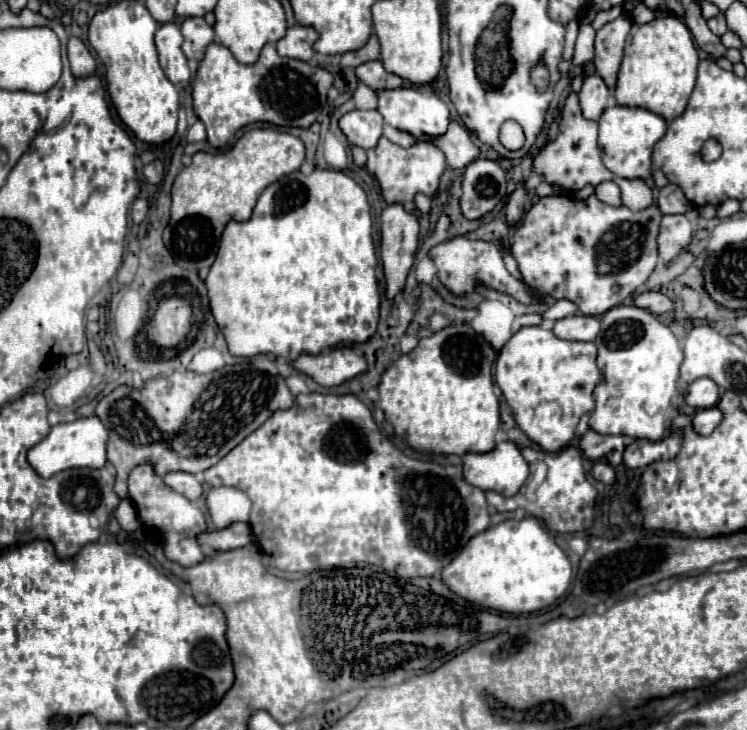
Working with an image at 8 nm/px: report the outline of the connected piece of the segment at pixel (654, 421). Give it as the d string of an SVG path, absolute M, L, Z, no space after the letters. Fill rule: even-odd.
M615 306L607 310L607 314L603 314L601 330L595 342L599 344L597 364L601 366L603 382L593 390L595 412L591 414L589 426L599 434L625 434L633 438L661 440L665 434L665 414L663 412L669 408L671 398L677 390L679 368L683 362L683 350L679 346L679 340L671 332L671 328L661 324L647 310L641 310L635 306ZM625 344L637 344L637 350L631 352L629 348L625 348Z

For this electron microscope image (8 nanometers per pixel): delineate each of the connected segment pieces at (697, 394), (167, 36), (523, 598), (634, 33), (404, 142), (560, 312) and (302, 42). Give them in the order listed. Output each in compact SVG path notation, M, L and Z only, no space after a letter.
M699 378L687 386L685 402L697 410L713 408L719 402L719 388L711 378Z
M169 22L169 24L161 24L157 34L155 34L155 44L159 50L159 60L161 66L167 74L167 78L173 84L179 82L187 82L191 78L191 70L187 66L187 58L181 50L183 44L183 36L177 24Z
M533 516L505 520L479 532L441 570L443 582L459 598L505 614L535 612L551 606L567 592L571 576L573 570L567 554Z
M659 14L659 18L647 24L633 24L627 36L625 56L615 86L617 104L645 108L671 122L683 114L689 102L689 96L695 88L697 64L699 54L693 36L681 18Z
M385 126L383 134L385 134L389 140L393 140L395 144L399 144L399 146L411 146L411 144L417 142L417 138L413 138L411 134L401 132L401 130L395 130L395 128L391 128L391 126Z
M559 300L559 302L555 302L553 306L549 306L549 310L547 312L543 312L541 316L543 316L543 320L561 320L561 318L565 318L565 316L573 316L577 312L577 306L573 304L573 302L567 302L567 300Z
M295 26L295 28L289 28L287 34L275 46L277 46L279 56L309 62L315 56L313 44L317 38L319 38L317 30L307 28L307 26Z

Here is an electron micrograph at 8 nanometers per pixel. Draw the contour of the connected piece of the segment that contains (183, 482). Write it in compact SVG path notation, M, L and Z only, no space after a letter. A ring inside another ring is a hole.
M171 472L171 474L165 474L163 476L163 482L167 486L171 486L173 490L185 494L187 498L199 498L203 494L201 482L193 474L187 474L187 472Z

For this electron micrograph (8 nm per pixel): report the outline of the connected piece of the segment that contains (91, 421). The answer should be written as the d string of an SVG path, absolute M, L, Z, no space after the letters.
M89 416L89 418L77 418L69 424L57 424L51 428L51 432L35 444L27 452L27 460L31 468L41 476L41 478L51 478L53 474L69 468L99 468L107 462L105 458L105 444L107 444L107 430L99 422L99 418Z

